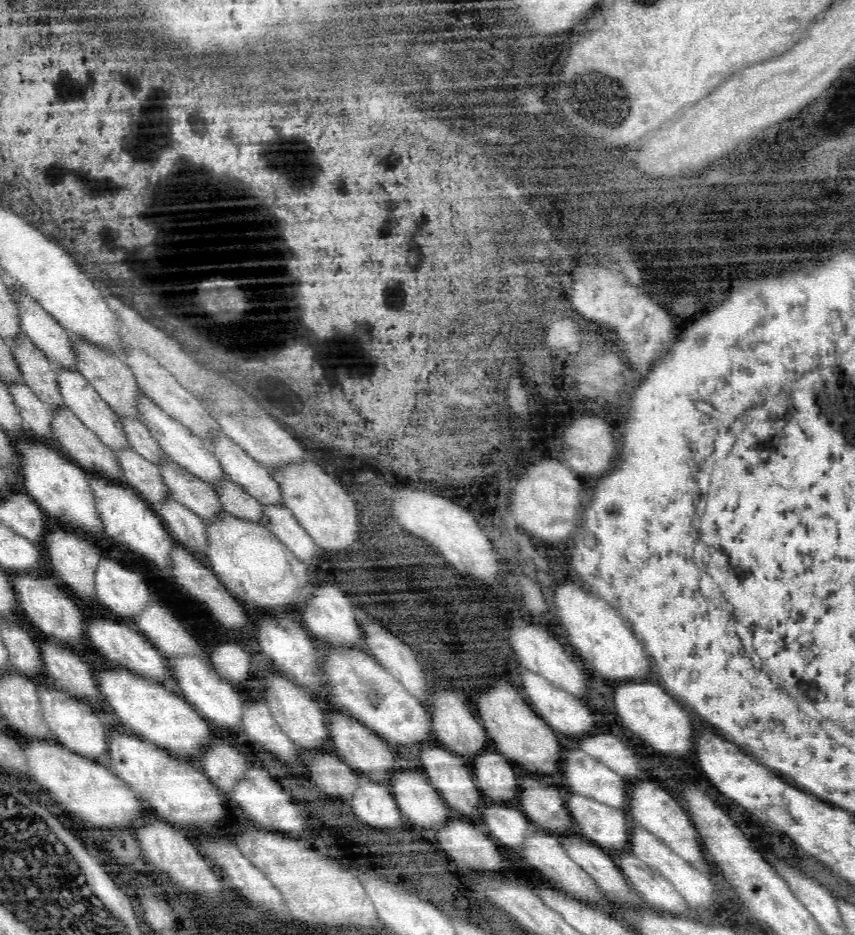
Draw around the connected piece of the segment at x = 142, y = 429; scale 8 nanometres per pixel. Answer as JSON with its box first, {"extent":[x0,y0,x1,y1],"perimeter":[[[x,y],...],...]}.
{"extent":[119,415,170,466],"perimeter":[[[119,415],[122,426],[124,426],[124,433],[126,433],[126,439],[130,441],[132,449],[145,460],[157,464],[160,466],[164,460],[170,460],[168,455],[162,451],[158,442],[154,441],[154,438],[150,436],[150,431],[146,429],[146,426],[142,425],[139,419],[132,417],[124,417]]]}

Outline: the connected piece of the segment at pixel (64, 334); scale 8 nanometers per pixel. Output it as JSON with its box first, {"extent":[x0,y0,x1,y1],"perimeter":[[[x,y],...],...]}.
{"extent":[13,295,77,371],"perimeter":[[[16,295],[13,301],[21,316],[21,332],[27,334],[51,362],[77,371],[68,330],[30,295]]]}

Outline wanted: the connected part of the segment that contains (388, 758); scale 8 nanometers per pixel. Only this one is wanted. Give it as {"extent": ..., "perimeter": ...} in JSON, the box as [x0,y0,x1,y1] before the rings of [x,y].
{"extent":[328,710,394,787],"perimeter":[[[336,710],[330,714],[328,722],[331,749],[336,756],[340,756],[342,761],[356,771],[358,775],[366,775],[372,781],[390,787],[392,768],[394,768],[394,754],[384,744],[385,740],[372,732],[367,726],[362,726],[359,720],[356,720],[347,712]]]}

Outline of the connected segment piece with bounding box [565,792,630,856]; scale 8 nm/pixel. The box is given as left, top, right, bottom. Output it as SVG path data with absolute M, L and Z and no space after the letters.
M565 794L565 805L582 836L604 848L610 856L630 848L628 813L590 797Z

